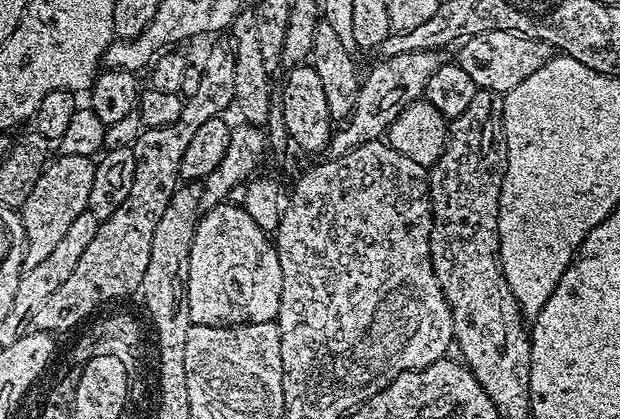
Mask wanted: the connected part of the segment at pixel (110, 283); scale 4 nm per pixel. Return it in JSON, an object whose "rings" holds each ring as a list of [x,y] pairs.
{"rings":[[[212,49],[208,53],[208,58],[202,61],[200,78],[198,79],[198,91],[190,95],[182,107],[182,115],[169,125],[154,127],[153,129],[141,128],[140,134],[131,145],[134,151],[134,187],[130,187],[130,195],[126,195],[122,207],[110,215],[110,219],[100,222],[98,235],[94,235],[94,240],[90,247],[86,247],[86,252],[82,254],[82,259],[78,259],[78,264],[74,267],[74,272],[70,274],[70,279],[42,303],[38,310],[38,315],[34,315],[34,327],[42,327],[42,331],[54,329],[64,330],[67,326],[72,326],[77,318],[84,316],[84,313],[91,309],[96,302],[102,301],[105,297],[112,297],[113,294],[125,293],[132,289],[136,282],[140,281],[141,275],[146,275],[146,267],[150,263],[150,243],[154,239],[154,227],[158,227],[158,219],[162,219],[162,211],[166,211],[166,203],[170,203],[170,195],[181,184],[180,164],[182,163],[182,151],[190,143],[190,138],[206,123],[206,119],[214,119],[227,114],[227,109],[233,108],[236,96],[234,95],[234,55],[232,49]]]}

